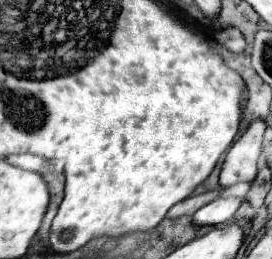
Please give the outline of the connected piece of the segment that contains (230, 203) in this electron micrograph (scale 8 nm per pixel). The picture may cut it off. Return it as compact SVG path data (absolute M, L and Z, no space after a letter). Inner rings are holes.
M220 196L212 200L210 204L202 206L194 216L192 222L198 226L214 226L214 224L224 224L228 222L236 210L246 202L246 198L230 198L230 196Z

